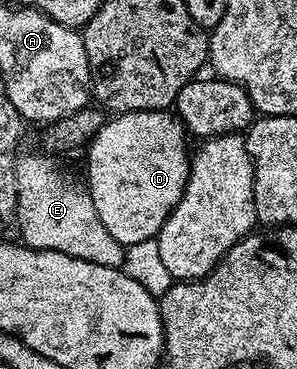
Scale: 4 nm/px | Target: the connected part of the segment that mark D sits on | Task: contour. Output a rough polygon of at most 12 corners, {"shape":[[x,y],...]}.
{"shape":[[177,114],[107,118],[85,182],[104,229],[148,242],[190,176]]}

